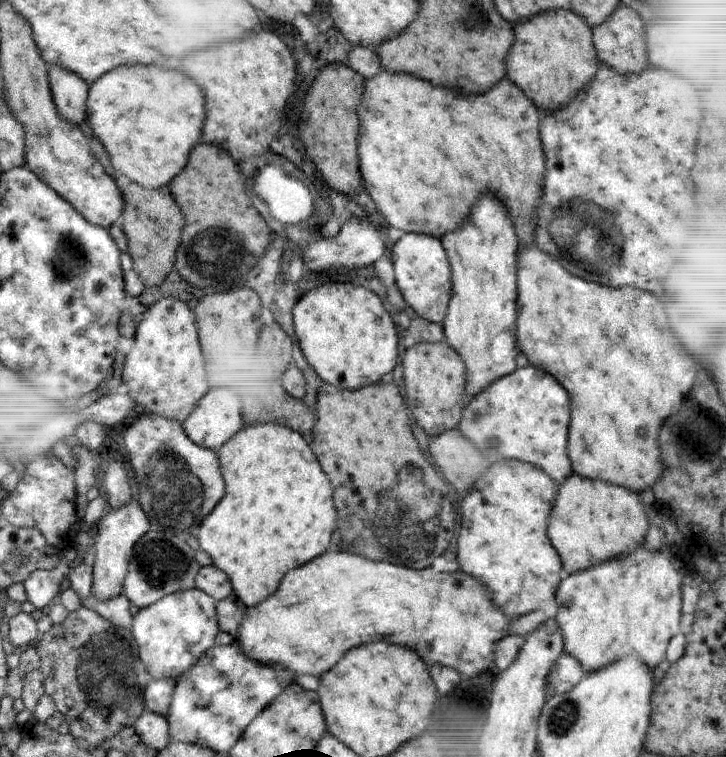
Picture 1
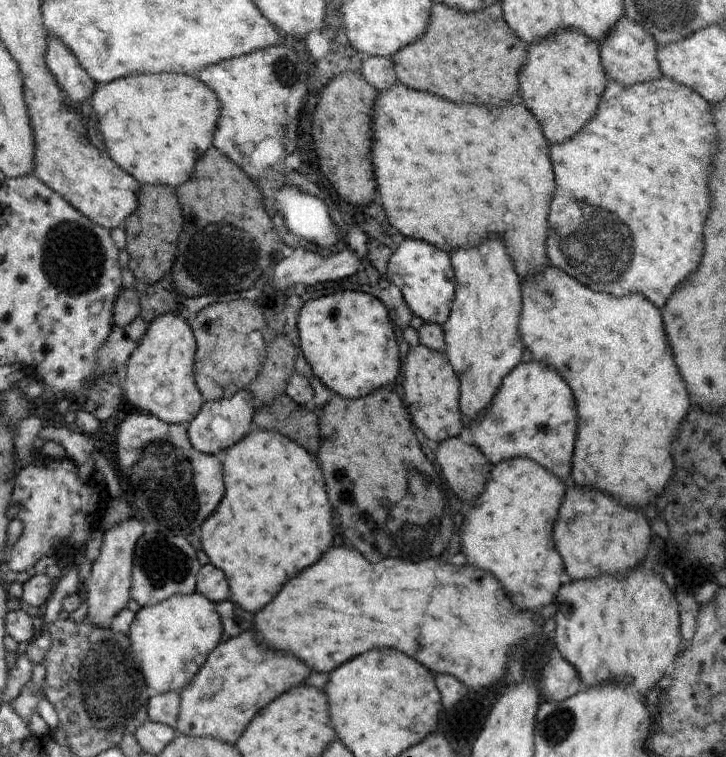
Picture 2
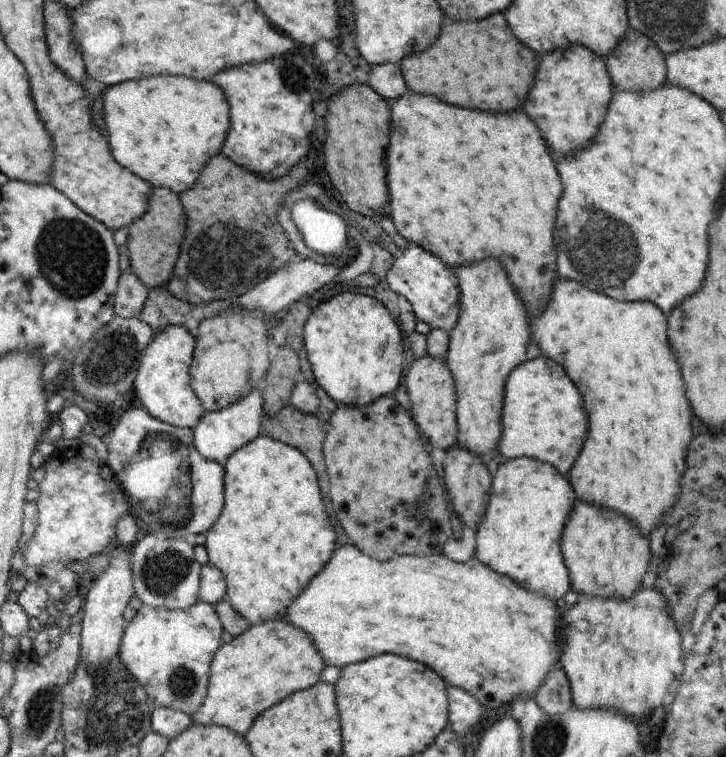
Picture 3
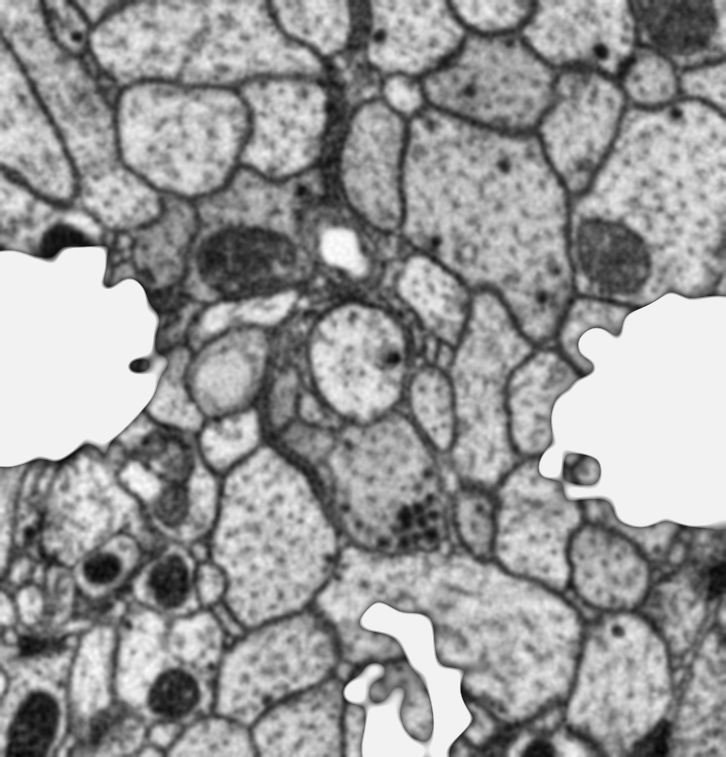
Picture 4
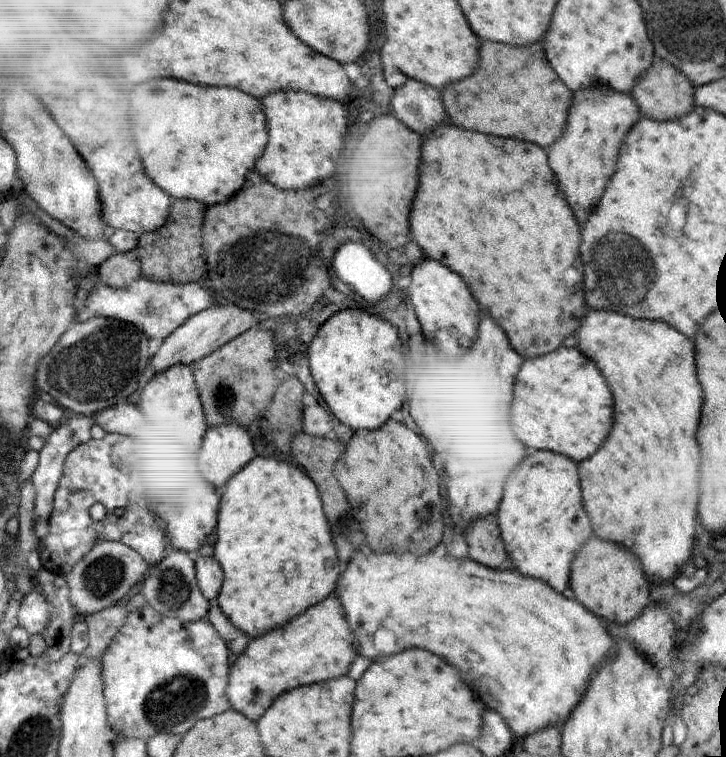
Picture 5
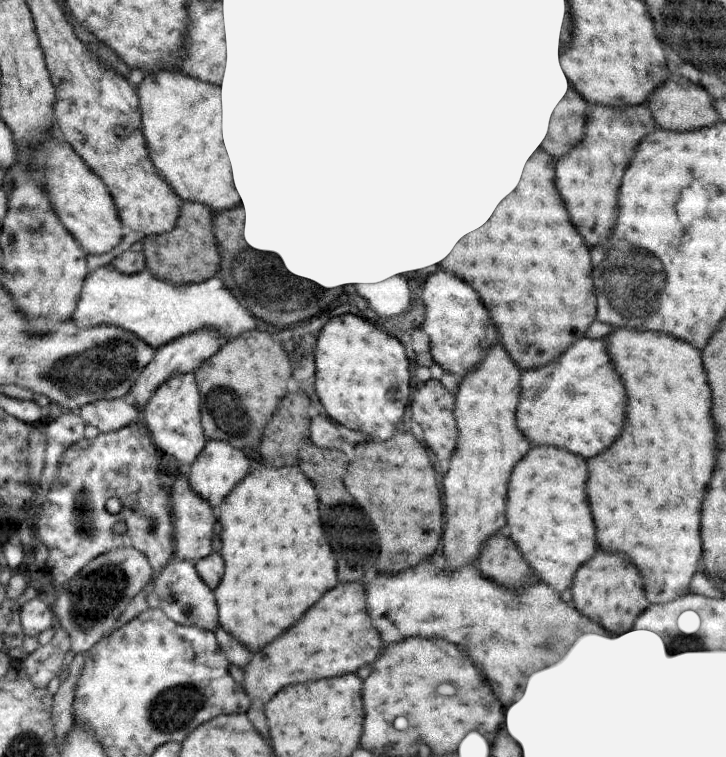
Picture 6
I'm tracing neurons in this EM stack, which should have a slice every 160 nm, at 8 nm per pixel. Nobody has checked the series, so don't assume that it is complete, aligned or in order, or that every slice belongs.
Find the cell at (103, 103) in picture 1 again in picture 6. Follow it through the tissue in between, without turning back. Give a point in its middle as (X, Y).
(212, 144)

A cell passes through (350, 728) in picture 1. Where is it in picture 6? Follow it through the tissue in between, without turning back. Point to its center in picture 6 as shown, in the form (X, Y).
(421, 699)

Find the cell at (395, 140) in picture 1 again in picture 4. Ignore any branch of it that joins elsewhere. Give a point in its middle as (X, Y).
(484, 202)

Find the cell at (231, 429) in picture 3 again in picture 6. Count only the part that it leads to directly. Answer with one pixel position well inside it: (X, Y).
(220, 468)

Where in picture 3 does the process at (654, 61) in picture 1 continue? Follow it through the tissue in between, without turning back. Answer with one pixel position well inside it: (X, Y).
(716, 72)

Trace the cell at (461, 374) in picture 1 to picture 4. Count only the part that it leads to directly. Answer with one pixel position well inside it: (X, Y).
(430, 392)

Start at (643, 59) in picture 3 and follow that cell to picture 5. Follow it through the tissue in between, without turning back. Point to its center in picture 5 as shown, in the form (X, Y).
(665, 94)

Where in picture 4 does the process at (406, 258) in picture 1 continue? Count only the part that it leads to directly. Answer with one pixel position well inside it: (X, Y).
(439, 298)

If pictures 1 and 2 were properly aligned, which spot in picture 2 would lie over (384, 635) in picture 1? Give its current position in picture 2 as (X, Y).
(384, 635)

